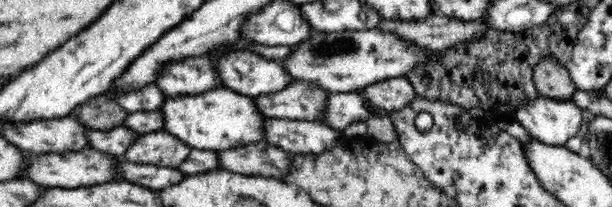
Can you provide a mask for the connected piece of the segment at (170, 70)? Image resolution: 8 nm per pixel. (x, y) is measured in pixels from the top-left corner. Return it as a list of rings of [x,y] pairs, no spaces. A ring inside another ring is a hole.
[[[188,57],[184,61],[176,61],[162,69],[162,77],[158,87],[166,93],[166,97],[176,99],[180,95],[202,95],[212,89],[226,87],[220,69],[208,57]]]

